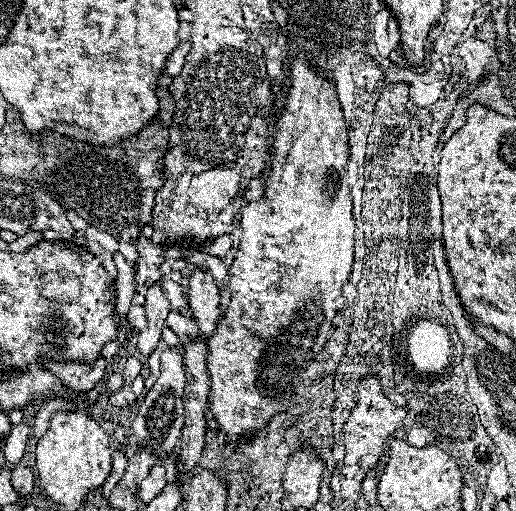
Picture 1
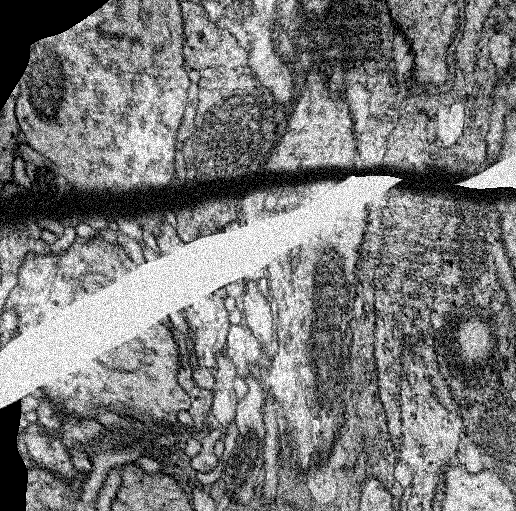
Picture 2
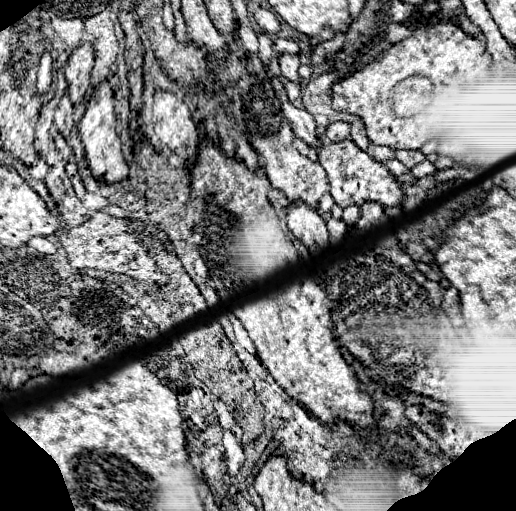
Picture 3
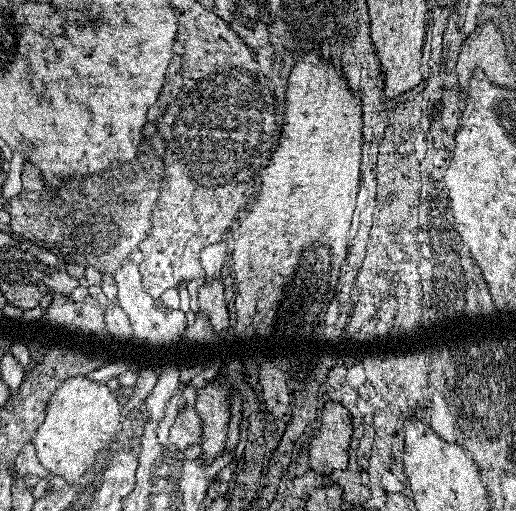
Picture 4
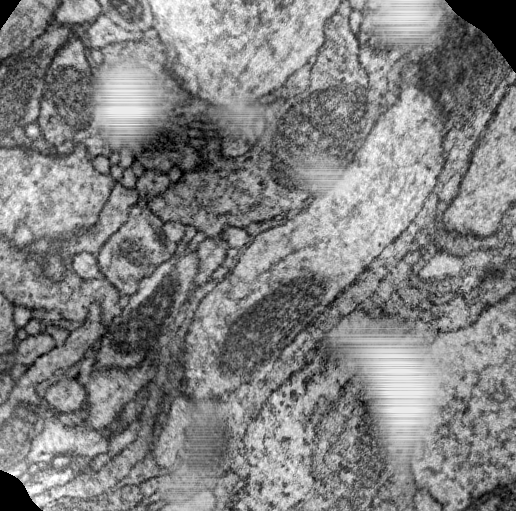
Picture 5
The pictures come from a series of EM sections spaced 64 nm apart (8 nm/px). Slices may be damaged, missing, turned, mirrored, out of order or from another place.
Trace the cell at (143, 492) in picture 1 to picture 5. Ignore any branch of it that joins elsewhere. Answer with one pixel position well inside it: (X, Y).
(70, 395)

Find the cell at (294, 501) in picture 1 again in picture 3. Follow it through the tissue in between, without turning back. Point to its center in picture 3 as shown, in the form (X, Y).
(97, 124)

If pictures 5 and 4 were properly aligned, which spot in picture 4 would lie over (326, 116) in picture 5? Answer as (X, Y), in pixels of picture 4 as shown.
(225, 99)

